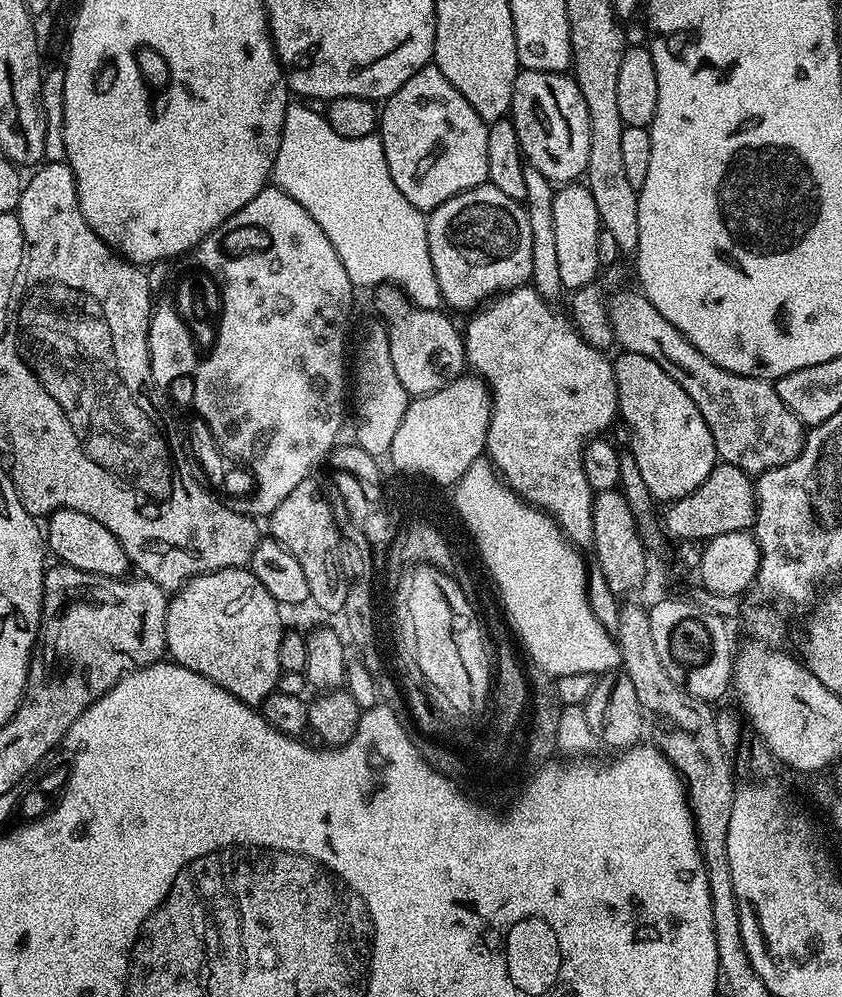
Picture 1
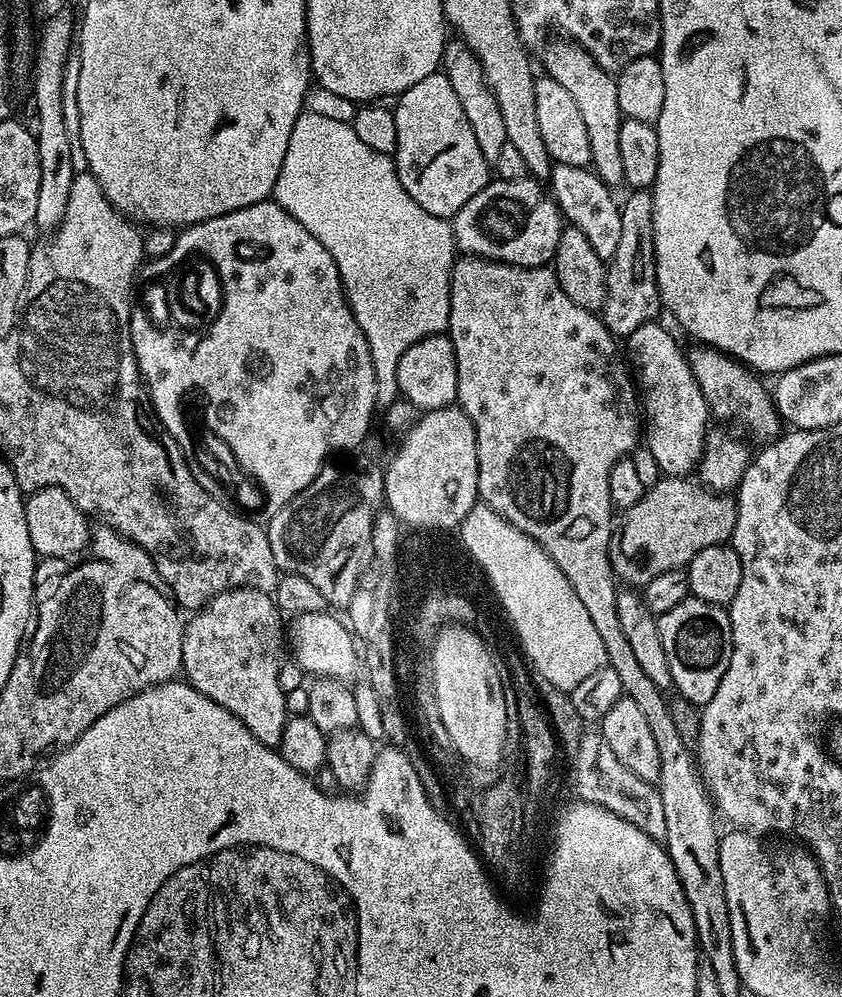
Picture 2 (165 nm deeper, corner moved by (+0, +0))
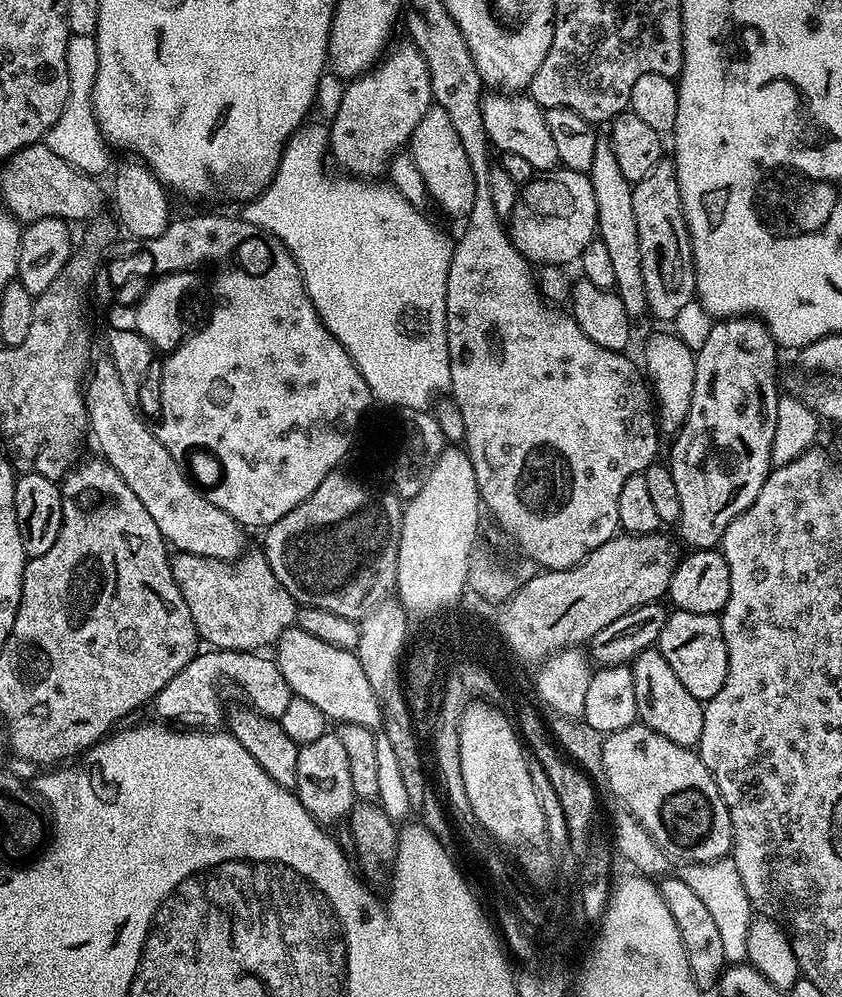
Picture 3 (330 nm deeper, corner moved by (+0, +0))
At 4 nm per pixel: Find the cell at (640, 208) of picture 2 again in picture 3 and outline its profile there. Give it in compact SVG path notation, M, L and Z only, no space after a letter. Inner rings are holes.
M662 158L638 183L632 185L634 222L638 228L638 250L642 264L642 286L648 312L660 320L675 321L678 310L694 296L694 273L686 255L684 214L680 210L680 191L676 165Z

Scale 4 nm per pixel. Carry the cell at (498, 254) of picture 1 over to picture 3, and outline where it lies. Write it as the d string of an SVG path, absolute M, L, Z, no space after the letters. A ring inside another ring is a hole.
M564 170L561 173L561 176L544 174L523 185L519 189L516 204L512 208L511 217L506 224L506 231L512 239L512 244L525 260L536 266L575 265L598 232L594 186L583 172Z

